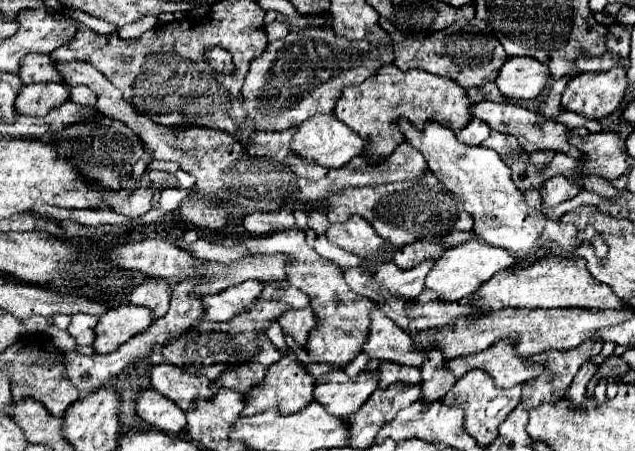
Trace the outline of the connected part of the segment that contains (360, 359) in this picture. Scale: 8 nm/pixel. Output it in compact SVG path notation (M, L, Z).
M361 352L354 360L347 364L347 366L345 367L345 373L349 377L354 377L365 370L365 367L369 361L370 360L368 356Z

